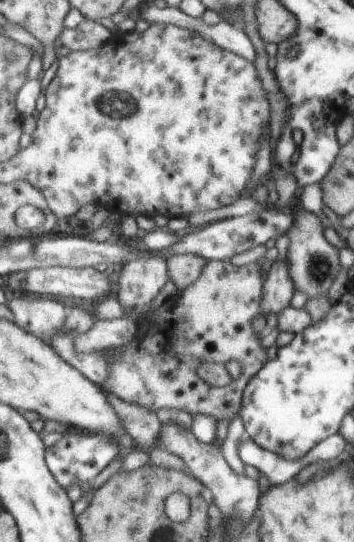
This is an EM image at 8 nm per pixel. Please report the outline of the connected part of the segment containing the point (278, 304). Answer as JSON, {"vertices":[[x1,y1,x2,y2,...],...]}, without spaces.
{"vertices":[[273,261,264,282,263,300,260,301,261,315,278,315,283,308,290,305,293,291,286,261]]}

